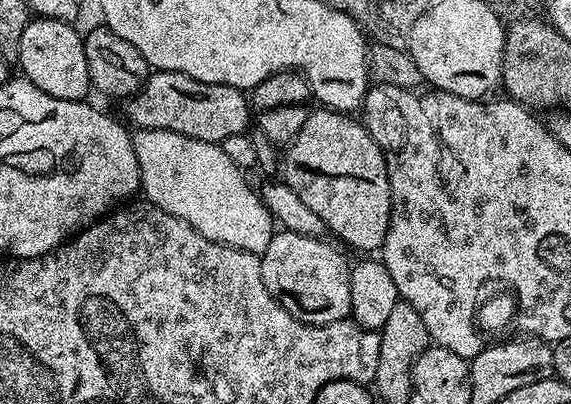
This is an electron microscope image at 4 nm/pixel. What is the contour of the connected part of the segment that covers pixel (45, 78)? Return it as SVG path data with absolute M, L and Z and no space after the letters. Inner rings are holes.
M40 17L30 18L27 29L23 29L16 57L16 62L21 63L20 74L51 97L81 101L88 96L85 94L90 94L85 40L82 32L77 32L77 29L72 23Z

